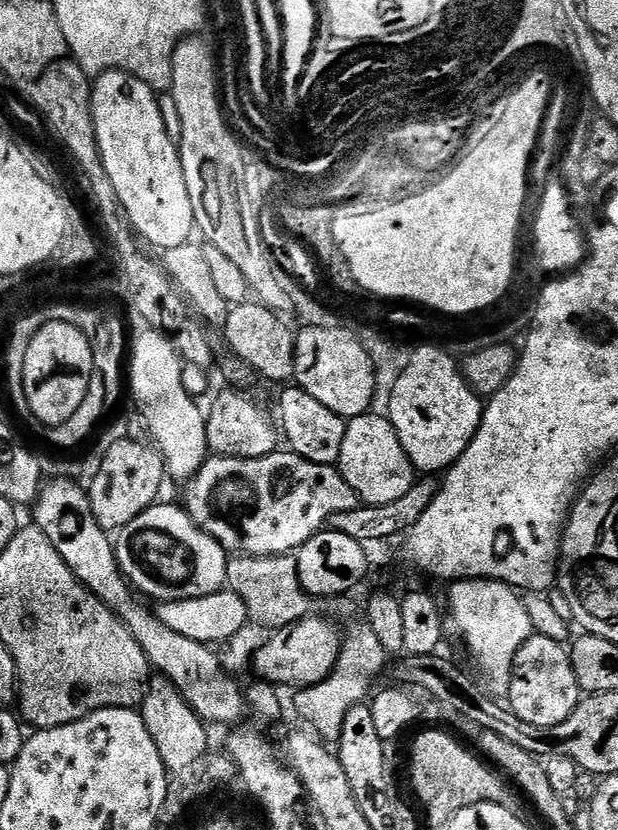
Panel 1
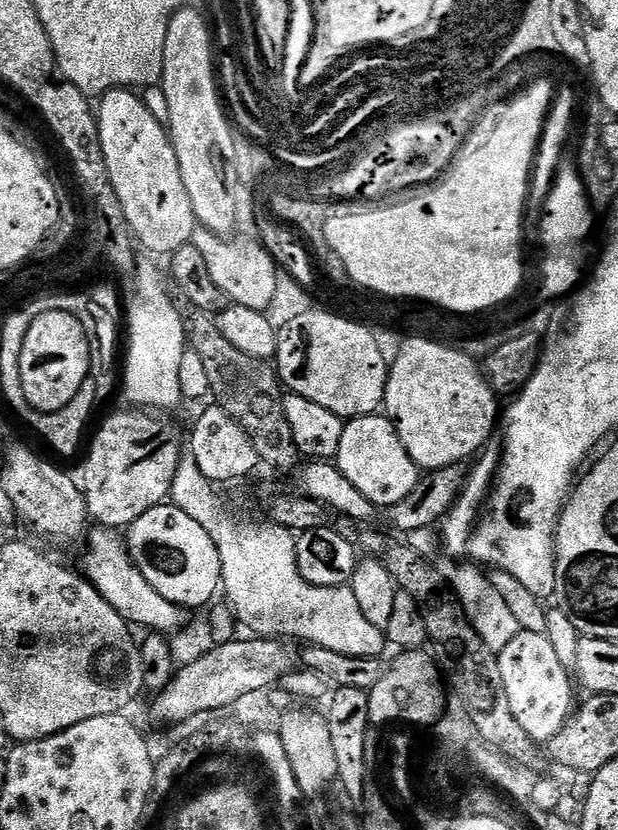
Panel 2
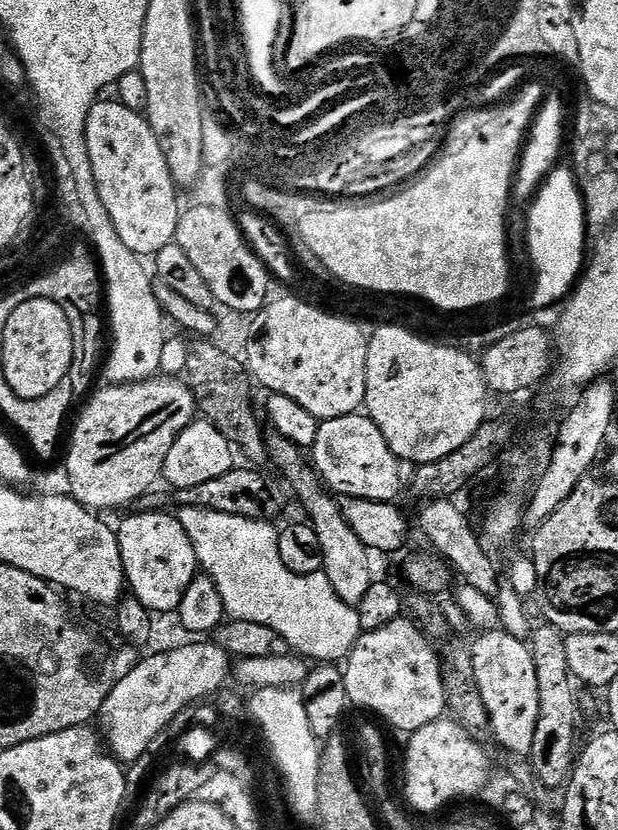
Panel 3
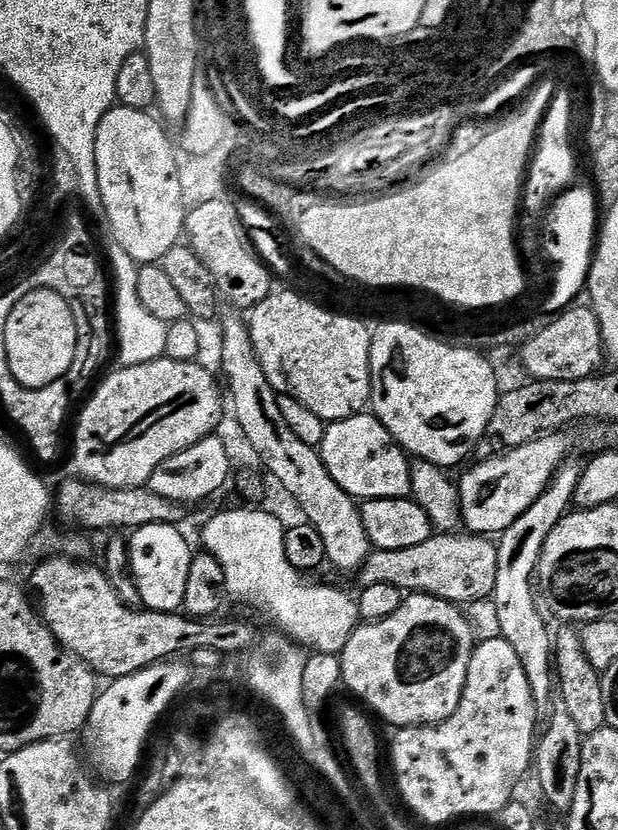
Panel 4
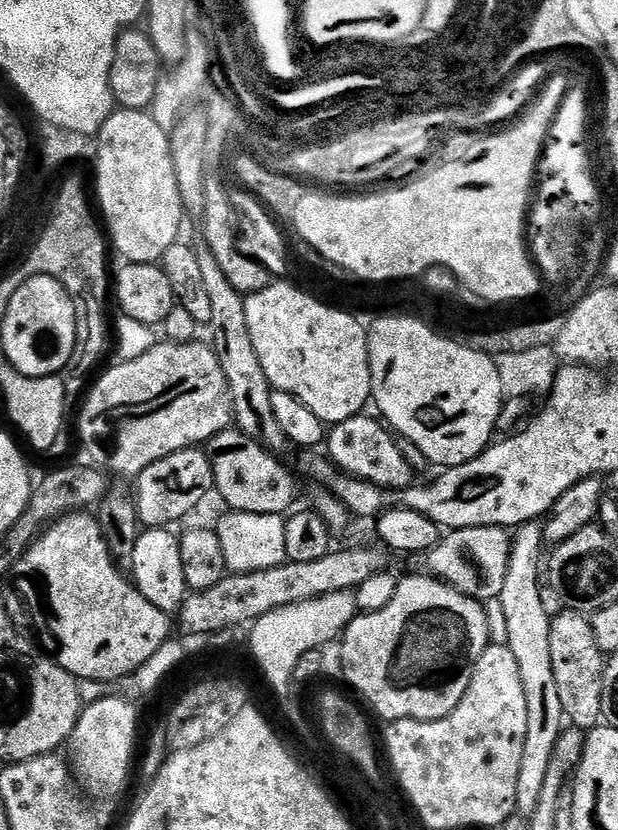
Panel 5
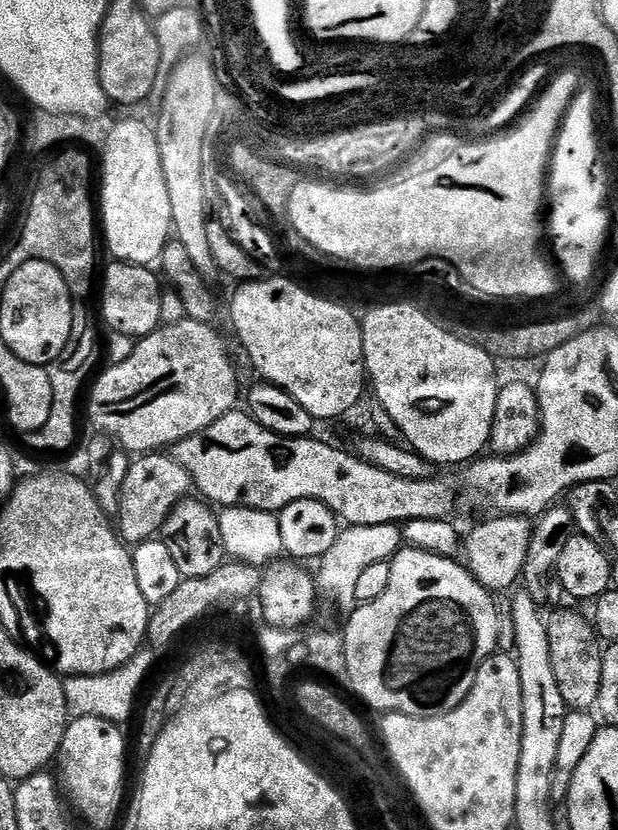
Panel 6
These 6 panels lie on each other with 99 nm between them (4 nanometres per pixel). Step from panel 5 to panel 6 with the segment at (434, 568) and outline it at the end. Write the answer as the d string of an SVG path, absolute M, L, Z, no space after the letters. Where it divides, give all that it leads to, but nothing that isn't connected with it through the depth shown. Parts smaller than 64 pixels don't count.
M497 515L496 520L480 524L462 540L462 563L472 577L493 594L504 592L524 575L526 554L530 550L533 525L523 516Z

